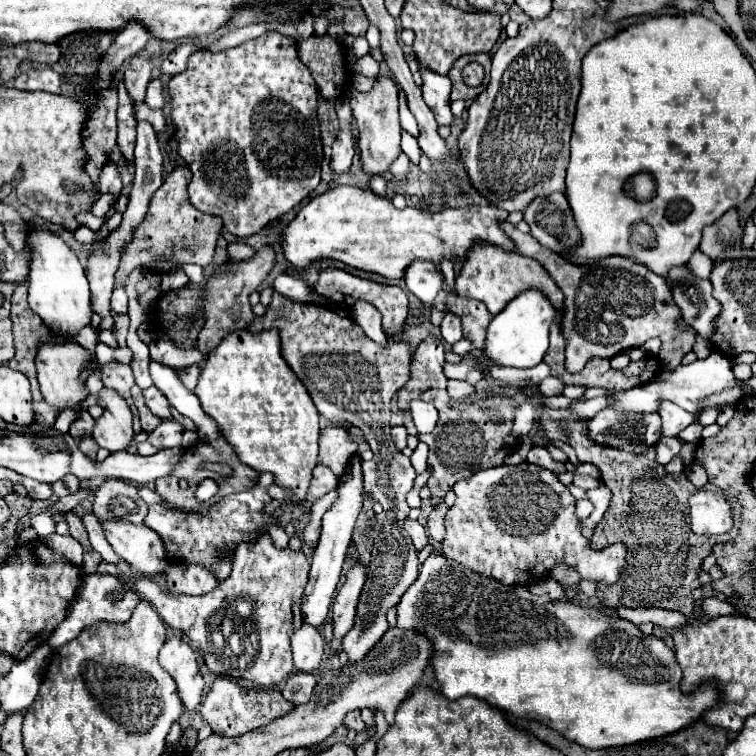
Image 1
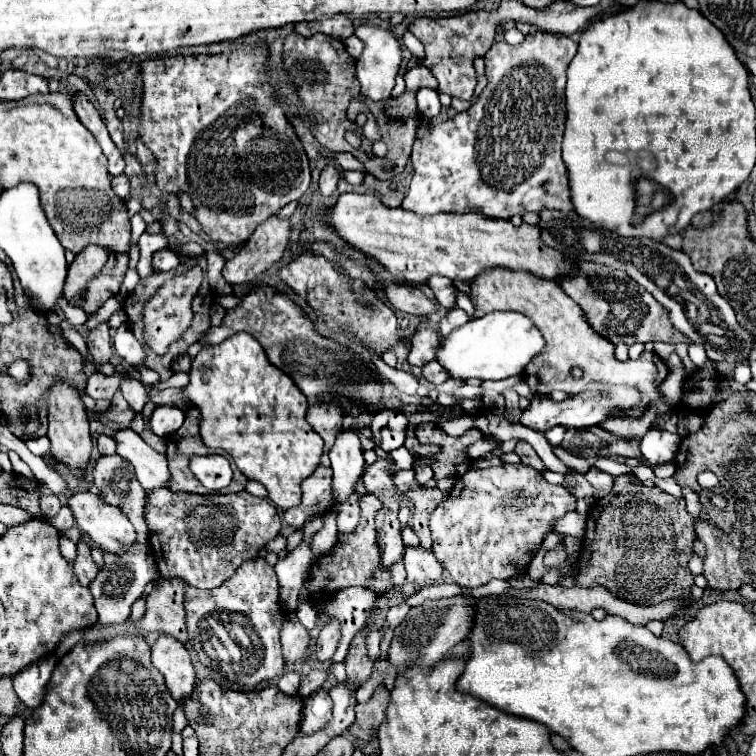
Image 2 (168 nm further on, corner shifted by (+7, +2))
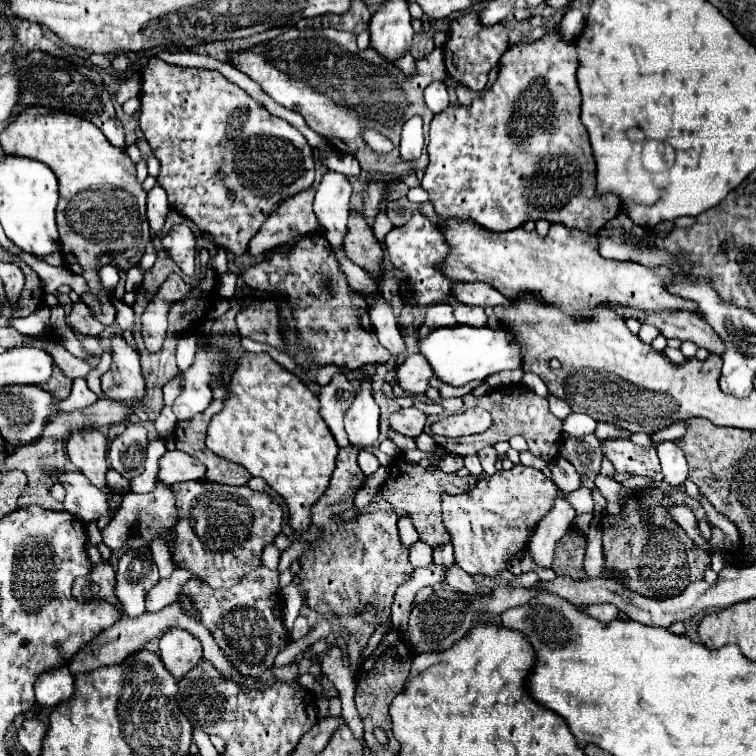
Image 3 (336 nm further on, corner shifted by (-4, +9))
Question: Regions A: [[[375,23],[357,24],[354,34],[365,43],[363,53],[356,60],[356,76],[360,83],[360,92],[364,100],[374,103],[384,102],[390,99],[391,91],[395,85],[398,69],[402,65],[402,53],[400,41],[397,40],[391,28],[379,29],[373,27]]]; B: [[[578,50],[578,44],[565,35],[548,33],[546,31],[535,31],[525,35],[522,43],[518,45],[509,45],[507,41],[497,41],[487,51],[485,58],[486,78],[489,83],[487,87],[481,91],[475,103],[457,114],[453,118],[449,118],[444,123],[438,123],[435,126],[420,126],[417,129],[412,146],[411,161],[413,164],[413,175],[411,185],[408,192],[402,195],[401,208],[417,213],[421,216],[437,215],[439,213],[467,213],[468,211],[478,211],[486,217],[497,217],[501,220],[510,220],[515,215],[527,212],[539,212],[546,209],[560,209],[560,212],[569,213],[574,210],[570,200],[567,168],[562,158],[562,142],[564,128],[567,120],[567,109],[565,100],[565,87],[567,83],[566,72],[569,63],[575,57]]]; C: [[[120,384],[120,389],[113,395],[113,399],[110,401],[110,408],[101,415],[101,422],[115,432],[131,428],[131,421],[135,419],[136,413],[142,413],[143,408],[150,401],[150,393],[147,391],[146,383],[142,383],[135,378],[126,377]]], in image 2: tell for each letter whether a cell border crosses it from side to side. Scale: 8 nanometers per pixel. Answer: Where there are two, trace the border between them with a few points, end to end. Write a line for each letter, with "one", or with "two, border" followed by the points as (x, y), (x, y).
A: one
B: one
C: two, border (119, 389), (121, 395), (135, 413)

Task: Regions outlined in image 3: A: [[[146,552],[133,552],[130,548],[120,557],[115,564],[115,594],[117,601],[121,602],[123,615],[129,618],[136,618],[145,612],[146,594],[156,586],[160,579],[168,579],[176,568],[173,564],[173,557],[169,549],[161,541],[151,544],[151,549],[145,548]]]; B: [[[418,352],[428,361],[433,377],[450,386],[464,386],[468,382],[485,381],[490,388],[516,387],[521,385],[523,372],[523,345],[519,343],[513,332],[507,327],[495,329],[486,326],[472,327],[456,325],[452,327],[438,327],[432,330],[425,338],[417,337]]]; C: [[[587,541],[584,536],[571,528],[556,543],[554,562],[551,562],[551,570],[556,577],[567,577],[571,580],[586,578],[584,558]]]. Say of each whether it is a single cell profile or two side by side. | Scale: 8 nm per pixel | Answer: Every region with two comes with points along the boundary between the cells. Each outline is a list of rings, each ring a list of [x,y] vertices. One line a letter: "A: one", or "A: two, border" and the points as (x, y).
A: two, border (151, 549), (153, 562), (161, 578)
B: two, border (522, 369), (503, 369), (491, 373), (485, 380)
C: one

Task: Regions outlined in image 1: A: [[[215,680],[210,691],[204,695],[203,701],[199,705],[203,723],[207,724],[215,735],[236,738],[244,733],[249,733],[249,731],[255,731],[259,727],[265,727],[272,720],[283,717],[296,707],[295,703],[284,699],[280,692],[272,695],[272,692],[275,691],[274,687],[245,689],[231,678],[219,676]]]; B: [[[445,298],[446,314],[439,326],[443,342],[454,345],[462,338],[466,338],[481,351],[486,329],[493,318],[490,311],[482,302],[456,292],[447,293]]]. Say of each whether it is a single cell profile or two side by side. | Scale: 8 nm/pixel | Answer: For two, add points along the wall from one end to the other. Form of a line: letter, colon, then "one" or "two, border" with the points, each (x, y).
A: one
B: two, border (446, 312), (452, 312), (460, 319), (460, 323), (463, 326), (463, 337)

